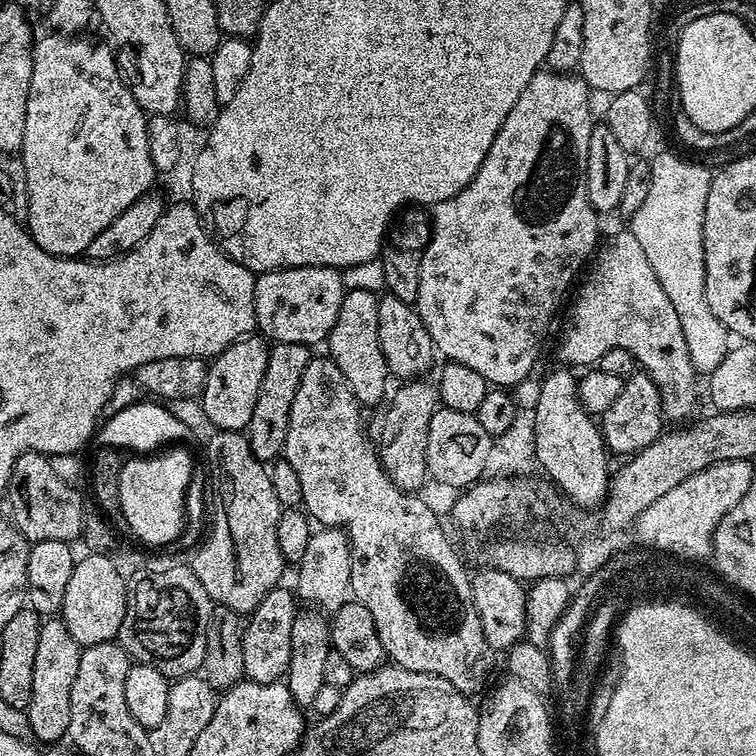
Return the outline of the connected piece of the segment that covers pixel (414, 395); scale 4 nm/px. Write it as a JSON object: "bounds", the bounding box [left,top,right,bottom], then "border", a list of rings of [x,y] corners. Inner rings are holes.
{"bounds":[378,380,439,492],"border":[[[411,380],[399,385],[400,388],[393,396],[388,410],[384,414],[380,440],[378,436],[378,451],[380,464],[386,470],[391,481],[404,492],[416,492],[420,486],[428,480],[428,463],[426,462],[426,443],[429,433],[430,418],[436,412],[439,405],[439,389],[427,380]]]}

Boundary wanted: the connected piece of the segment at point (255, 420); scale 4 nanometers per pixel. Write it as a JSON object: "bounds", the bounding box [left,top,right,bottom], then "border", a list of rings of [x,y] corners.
{"bounds":[246,342,314,462],"border":[[[298,342],[273,343],[268,350],[266,374],[262,374],[262,390],[258,390],[258,402],[254,402],[254,414],[250,418],[246,435],[250,450],[259,460],[272,462],[283,453],[286,434],[290,426],[290,406],[294,406],[294,394],[306,374],[306,366],[314,358],[309,345]]]}

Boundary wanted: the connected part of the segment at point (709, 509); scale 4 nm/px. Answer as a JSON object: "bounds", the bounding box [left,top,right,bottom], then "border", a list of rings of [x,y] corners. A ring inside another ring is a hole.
{"bounds":[634,460,754,562],"border":[[[723,460],[706,466],[706,470],[698,470],[698,474],[690,474],[686,482],[678,482],[674,490],[662,494],[658,502],[642,510],[634,525],[635,543],[657,553],[668,553],[683,562],[707,561],[712,556],[712,535],[716,528],[724,515],[742,502],[750,488],[754,479],[752,466],[752,460]]]}

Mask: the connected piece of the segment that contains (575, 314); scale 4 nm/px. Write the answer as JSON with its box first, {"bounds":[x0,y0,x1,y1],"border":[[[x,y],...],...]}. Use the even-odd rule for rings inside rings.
{"bounds":[560,230,698,422],"border":[[[624,230],[614,233],[605,242],[603,239],[587,272],[560,336],[560,362],[586,368],[599,363],[602,354],[608,350],[630,350],[658,386],[665,417],[676,420],[674,422],[683,421],[680,419],[688,417],[696,404],[698,374],[689,360],[678,314],[659,285],[638,238],[630,230]]]}

